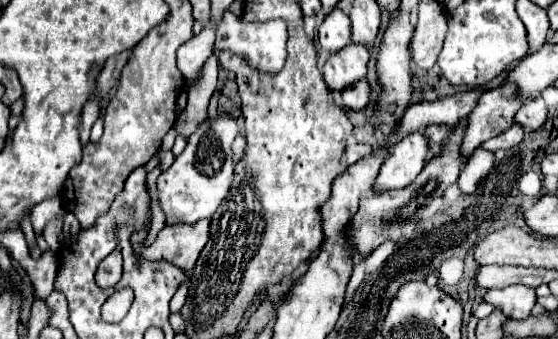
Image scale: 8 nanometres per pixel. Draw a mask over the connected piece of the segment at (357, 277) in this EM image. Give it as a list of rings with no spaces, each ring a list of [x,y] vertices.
[[[367,258],[361,260],[357,265],[354,265],[353,273],[346,289],[344,304],[348,303],[352,299],[356,289],[363,281],[365,276],[366,262]]]

